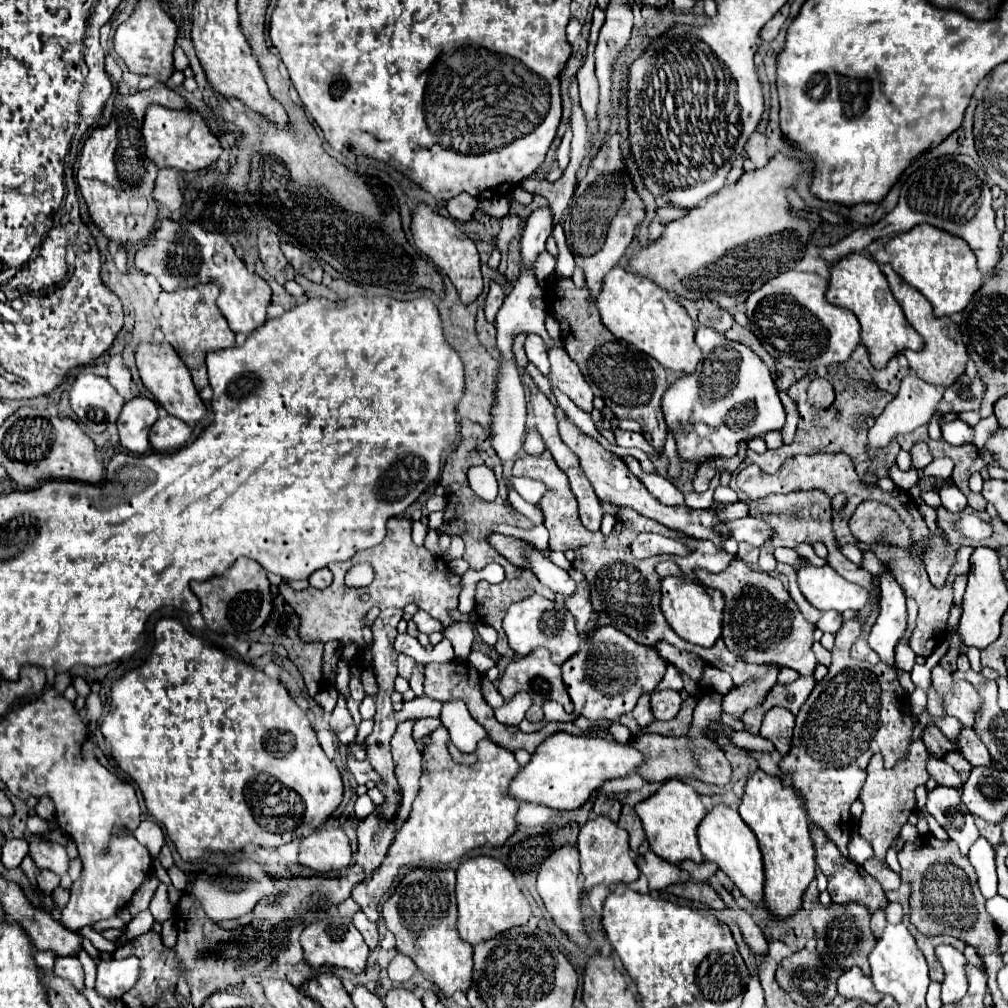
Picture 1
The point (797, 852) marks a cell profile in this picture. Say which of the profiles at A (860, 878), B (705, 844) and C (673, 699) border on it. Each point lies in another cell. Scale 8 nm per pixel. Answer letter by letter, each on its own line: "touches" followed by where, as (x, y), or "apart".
A: touches (812, 844)
B: touches (758, 847)
C: apart

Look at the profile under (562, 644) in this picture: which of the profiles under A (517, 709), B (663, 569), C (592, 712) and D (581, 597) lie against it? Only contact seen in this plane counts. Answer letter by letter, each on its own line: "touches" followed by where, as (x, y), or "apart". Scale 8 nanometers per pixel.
A: apart
B: apart
C: touches (575, 653)
D: touches (574, 619)

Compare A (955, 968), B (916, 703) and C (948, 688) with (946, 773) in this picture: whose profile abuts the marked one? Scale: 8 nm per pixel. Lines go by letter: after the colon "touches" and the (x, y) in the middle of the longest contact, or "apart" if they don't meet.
A: apart
B: apart
C: apart

